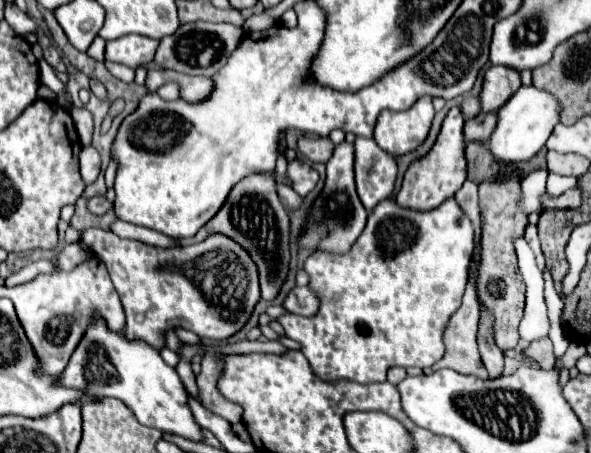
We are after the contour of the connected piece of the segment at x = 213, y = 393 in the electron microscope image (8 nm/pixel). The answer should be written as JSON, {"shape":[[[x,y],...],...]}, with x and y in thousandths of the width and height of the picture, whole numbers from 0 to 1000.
{"shape":[[[355,777],[352,786],[342,790],[342,821],[332,830],[335,848],[335,879],[349,905],[355,905],[365,918],[376,918],[386,932],[406,932],[406,896],[379,883],[372,865],[365,861],[365,839],[369,839],[369,799],[362,795],[365,777]]]}

